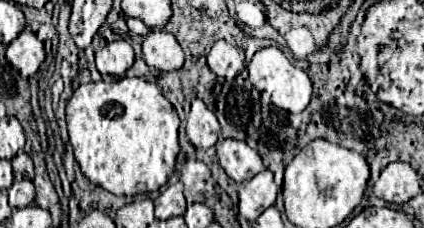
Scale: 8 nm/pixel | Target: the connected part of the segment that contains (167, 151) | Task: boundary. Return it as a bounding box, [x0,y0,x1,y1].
[66,78,179,196]

